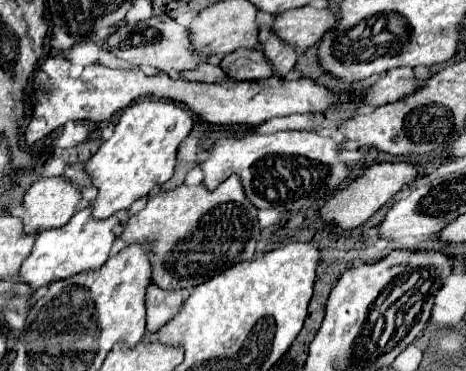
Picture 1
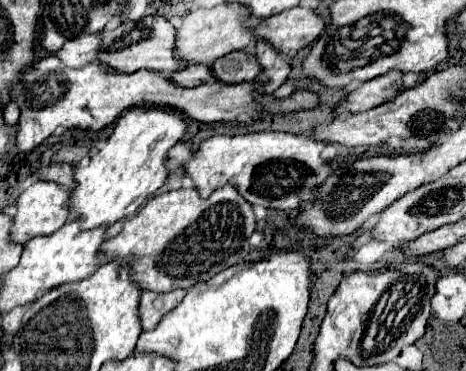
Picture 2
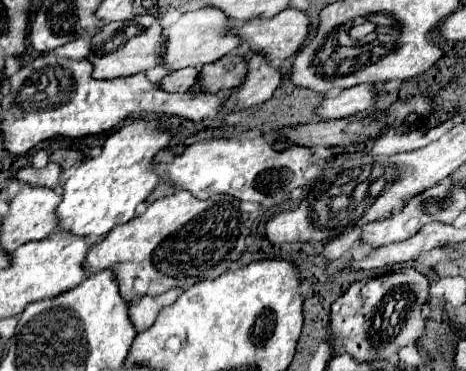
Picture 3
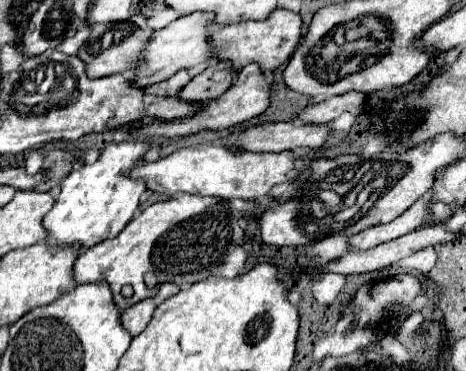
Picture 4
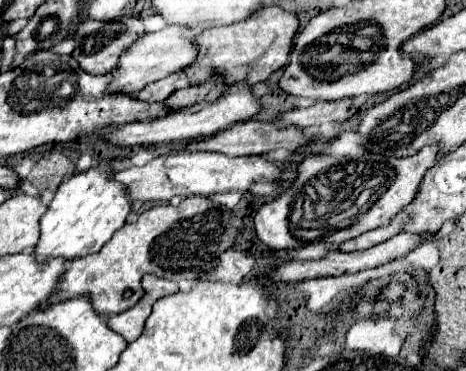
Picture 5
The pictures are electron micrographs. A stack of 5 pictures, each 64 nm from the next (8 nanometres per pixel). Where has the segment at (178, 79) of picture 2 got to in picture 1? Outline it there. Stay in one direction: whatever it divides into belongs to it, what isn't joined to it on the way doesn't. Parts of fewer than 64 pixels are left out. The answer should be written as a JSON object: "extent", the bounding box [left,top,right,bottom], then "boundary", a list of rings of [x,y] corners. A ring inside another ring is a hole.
{"extent":[184,64,228,82],"boundary":[[[200,64],[200,68],[196,70],[186,70],[184,72],[186,80],[194,80],[194,82],[224,82],[228,80],[228,76],[224,76],[224,70],[218,64]]]}

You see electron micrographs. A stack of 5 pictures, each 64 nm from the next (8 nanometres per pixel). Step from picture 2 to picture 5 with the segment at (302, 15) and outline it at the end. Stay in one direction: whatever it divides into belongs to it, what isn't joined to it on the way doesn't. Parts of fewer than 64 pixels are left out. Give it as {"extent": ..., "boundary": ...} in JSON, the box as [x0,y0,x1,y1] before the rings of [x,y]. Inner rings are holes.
{"extent":[186,4,298,86],"boundary":[[[276,4],[262,8],[256,16],[242,20],[238,24],[204,30],[196,36],[196,44],[200,46],[198,60],[186,68],[186,74],[190,76],[190,84],[204,82],[216,70],[226,78],[228,86],[240,80],[246,80],[248,84],[262,82],[274,70],[282,68],[288,62],[290,44],[296,32],[298,32],[298,16]]]}

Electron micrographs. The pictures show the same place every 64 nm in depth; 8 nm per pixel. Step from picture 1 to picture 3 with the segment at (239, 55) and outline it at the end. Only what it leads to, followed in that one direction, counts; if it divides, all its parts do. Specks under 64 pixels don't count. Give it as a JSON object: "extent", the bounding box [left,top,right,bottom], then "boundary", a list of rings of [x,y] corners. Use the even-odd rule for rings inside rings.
{"extent":[196,54,248,92],"boundary":[[[238,54],[222,56],[220,60],[202,68],[200,84],[196,86],[196,90],[206,90],[206,92],[232,90],[244,82],[244,68],[248,66],[246,62],[242,62],[242,56]]]}

